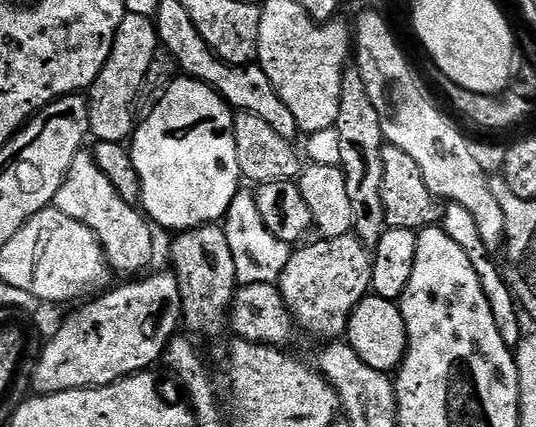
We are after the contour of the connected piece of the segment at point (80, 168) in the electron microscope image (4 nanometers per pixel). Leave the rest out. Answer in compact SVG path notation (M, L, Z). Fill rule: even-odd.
M84 149L73 157L73 165L67 171L61 189L57 189L57 197L53 204L65 217L73 217L73 221L81 221L97 237L107 254L107 261L112 272L131 277L142 267L151 263L155 255L155 239L151 236L153 227L150 222L132 204L121 201L117 189L109 182L109 177L97 169L94 154Z

